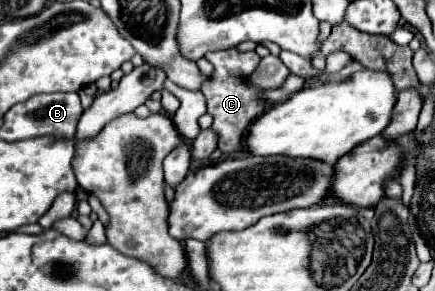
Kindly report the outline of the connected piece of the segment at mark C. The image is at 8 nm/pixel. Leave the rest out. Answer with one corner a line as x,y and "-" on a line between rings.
226,49
226,51
206,53
206,59
214,65
214,73
212,73
208,85
202,87
202,93
206,97
208,113
214,117
212,129
220,137
218,149
222,149
222,153
232,153
232,151
240,149
240,141
242,141
246,129
250,127
252,119
264,111
264,105
260,105
256,101
258,89
250,89
250,85
244,83
244,77
248,77
256,69
260,57
256,55
256,51
240,53
236,49

